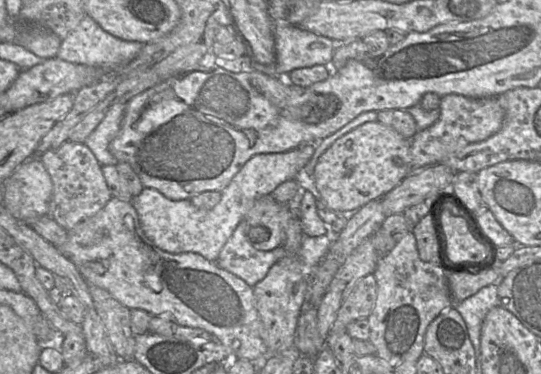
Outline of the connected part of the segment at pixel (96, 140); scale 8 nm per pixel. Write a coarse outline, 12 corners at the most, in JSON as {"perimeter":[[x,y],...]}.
{"perimeter":[[115,103],[83,144],[101,165],[117,165],[110,152],[126,109]]}

